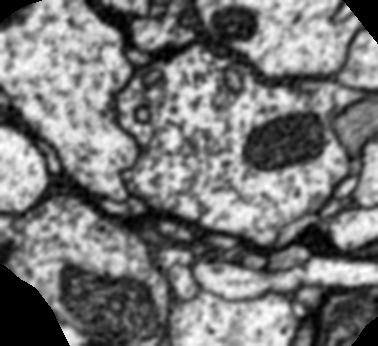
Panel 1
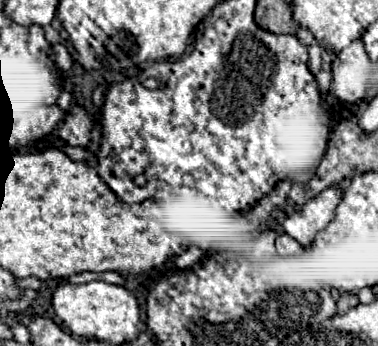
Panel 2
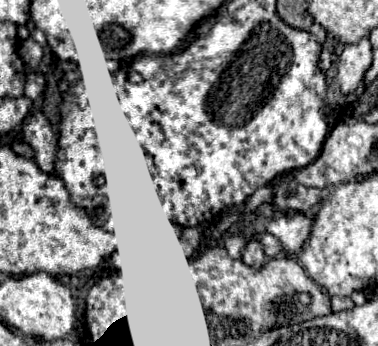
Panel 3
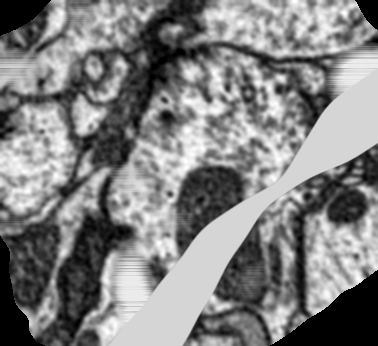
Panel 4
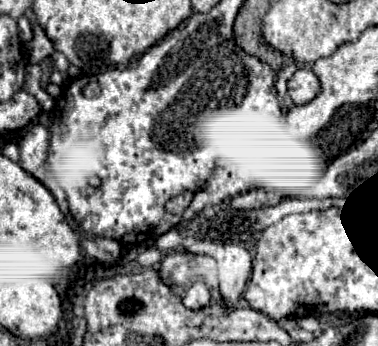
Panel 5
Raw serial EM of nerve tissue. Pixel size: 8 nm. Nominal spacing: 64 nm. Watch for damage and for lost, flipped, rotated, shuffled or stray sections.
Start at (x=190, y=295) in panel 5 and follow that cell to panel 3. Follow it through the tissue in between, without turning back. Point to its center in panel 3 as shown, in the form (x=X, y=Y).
(x=254, y=257)

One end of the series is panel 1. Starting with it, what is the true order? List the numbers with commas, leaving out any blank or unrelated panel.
1, 2, 3, 4, 5

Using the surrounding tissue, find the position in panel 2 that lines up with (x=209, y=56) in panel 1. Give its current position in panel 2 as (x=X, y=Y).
(x=129, y=90)

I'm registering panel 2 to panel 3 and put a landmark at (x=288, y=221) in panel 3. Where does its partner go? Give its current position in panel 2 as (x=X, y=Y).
(x=297, y=222)

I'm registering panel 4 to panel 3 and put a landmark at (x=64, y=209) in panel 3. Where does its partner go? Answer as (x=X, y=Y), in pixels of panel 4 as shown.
(x=257, y=46)

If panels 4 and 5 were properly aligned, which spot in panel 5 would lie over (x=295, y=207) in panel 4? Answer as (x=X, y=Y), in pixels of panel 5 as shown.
(x=131, y=79)

